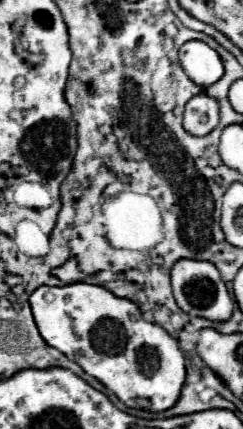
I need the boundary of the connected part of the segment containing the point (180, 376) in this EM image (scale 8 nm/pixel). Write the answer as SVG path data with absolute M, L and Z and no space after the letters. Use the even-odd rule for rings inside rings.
M72 283L64 287L42 285L28 297L40 337L54 349L62 351L70 361L78 363L88 375L98 379L108 391L112 391L126 407L148 409L154 413L166 411L176 405L186 379L184 353L178 341L160 325L146 321L134 301L120 299L108 289L92 283Z

